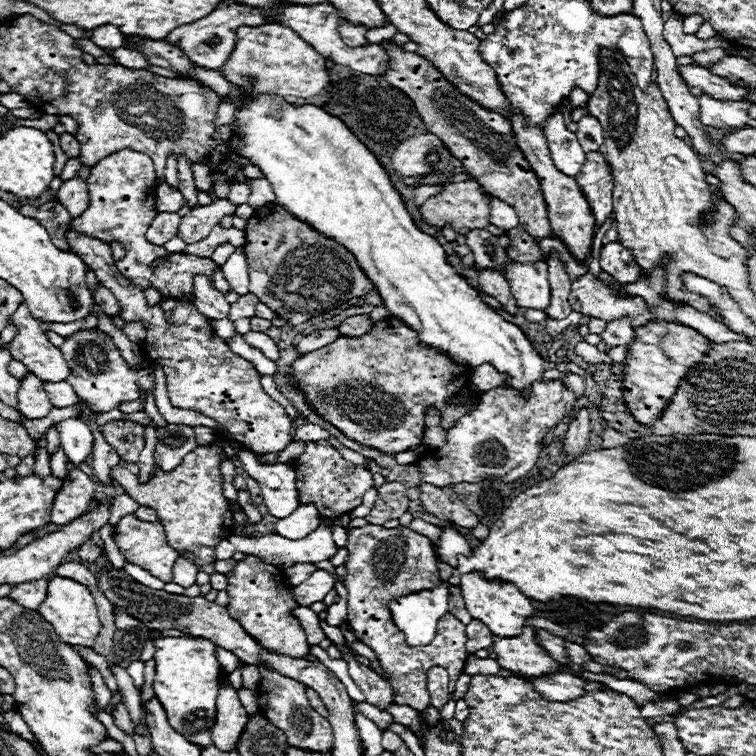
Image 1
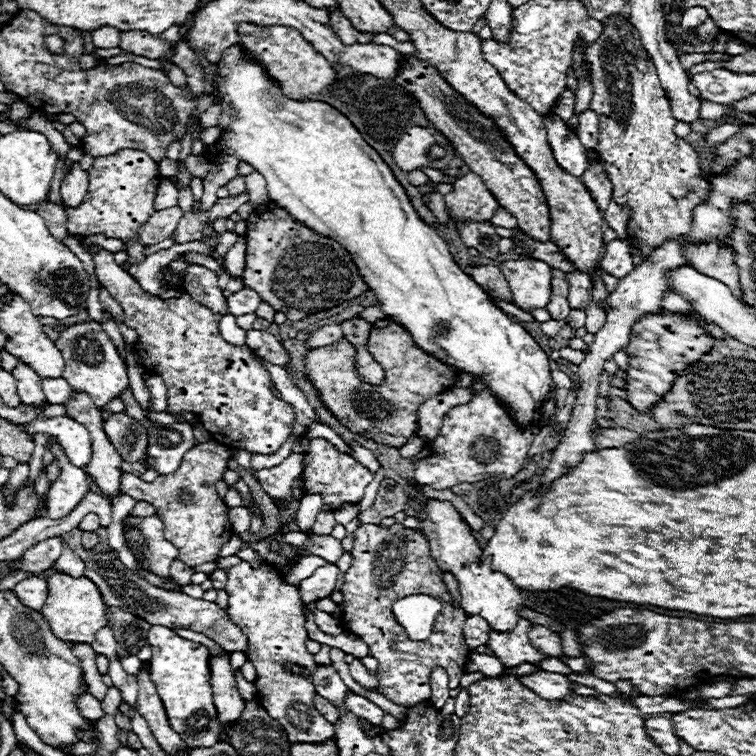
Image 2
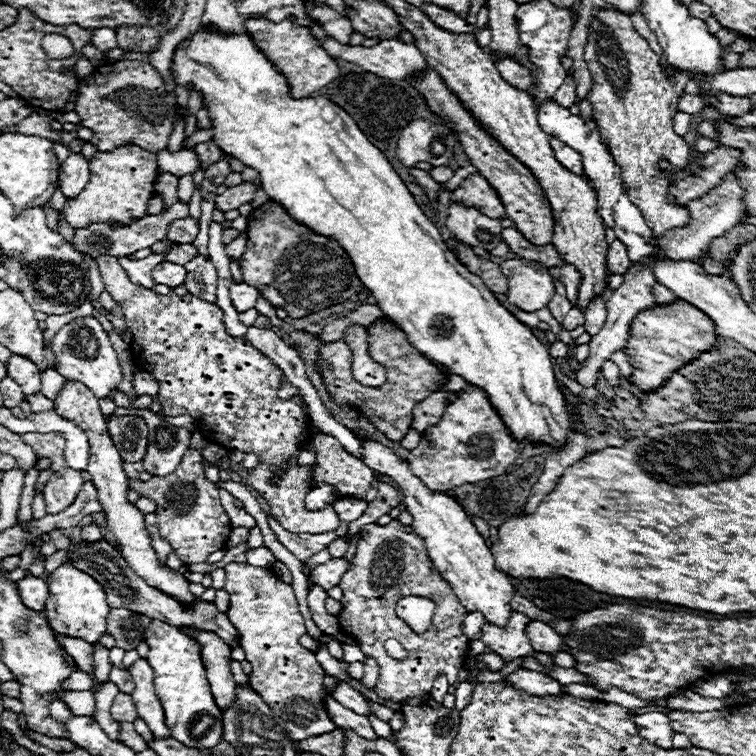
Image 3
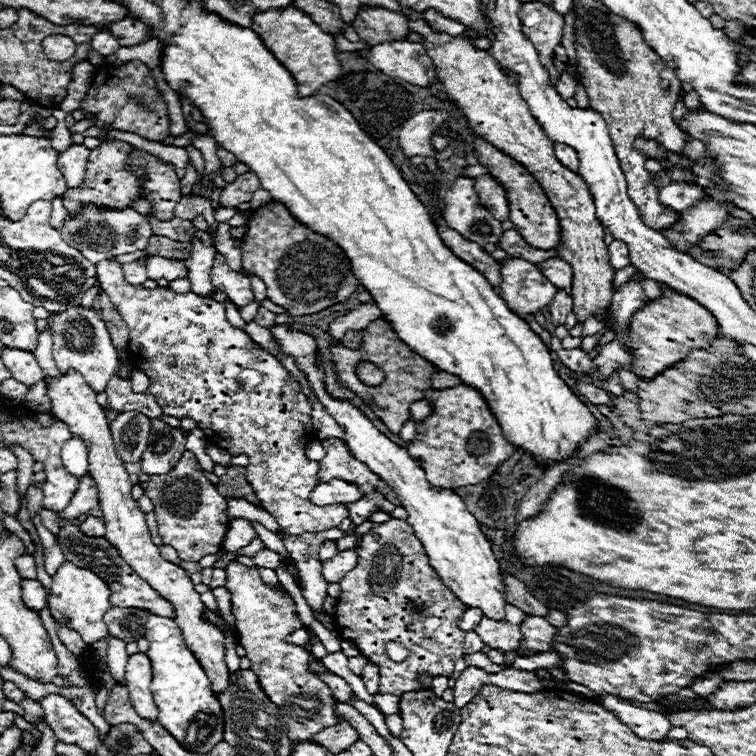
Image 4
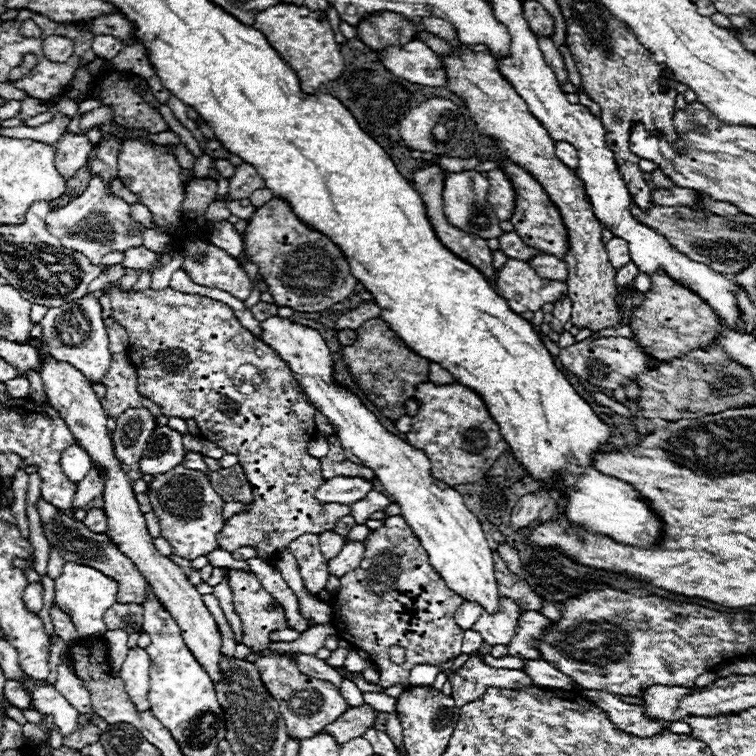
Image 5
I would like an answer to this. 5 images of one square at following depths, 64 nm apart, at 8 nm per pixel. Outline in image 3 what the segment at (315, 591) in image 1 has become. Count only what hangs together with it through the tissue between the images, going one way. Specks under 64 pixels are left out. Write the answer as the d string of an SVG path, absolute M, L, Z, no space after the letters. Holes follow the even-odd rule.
M344 556L342 558L332 558L332 560L314 568L310 584L320 584L328 592L332 586L336 586L340 582L340 578L346 574L348 568L350 568L350 562Z

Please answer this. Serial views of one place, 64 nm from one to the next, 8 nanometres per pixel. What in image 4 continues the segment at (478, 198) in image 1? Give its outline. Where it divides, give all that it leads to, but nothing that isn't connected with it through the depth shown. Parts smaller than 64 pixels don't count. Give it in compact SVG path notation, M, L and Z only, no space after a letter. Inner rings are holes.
M490 174L478 176L476 192L480 194L480 202L484 202L484 206L488 206L488 210L492 210L492 214L494 214L500 222L508 220L510 206L508 206L506 190L504 190L504 186L502 186L496 178L492 178Z

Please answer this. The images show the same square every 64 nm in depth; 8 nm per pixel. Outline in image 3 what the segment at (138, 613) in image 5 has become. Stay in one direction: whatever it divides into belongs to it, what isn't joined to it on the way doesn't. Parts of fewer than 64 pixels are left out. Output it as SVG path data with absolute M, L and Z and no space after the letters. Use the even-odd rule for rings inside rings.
M110 608L106 618L108 634L116 640L116 646L124 650L132 650L140 642L144 642L148 620L150 618L146 618L144 614L138 614L126 608Z

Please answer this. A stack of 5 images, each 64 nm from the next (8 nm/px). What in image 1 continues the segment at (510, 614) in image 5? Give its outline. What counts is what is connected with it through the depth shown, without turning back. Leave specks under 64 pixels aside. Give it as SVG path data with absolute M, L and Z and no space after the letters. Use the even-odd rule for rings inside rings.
M524 626L520 636L514 638L500 638L492 636L492 650L496 654L498 664L504 670L520 672L524 678L540 676L540 674L556 674L556 662L536 646L532 638L532 626Z

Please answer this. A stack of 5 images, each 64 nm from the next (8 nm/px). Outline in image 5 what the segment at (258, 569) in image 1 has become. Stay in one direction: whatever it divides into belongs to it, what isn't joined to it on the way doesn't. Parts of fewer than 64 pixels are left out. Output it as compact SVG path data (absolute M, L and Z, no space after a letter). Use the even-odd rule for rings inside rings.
M230 570L230 590L232 590L232 596L234 596L234 610L236 614L240 616L242 620L242 632L244 632L244 644L246 646L252 646L254 652L262 652L270 646L270 638L268 634L272 630L284 630L286 628L286 618L284 618L284 608L276 608L276 610L270 610L270 604L274 602L274 598L262 588L262 584L258 582L256 574L246 574L242 570ZM292 652L268 654L264 658L258 658L256 666L260 670L264 686L280 702L280 714L286 722L288 734L292 738L304 740L304 738L312 738L312 734L318 734L320 730L324 730L324 726L328 726L330 722L340 718L340 714L344 714L344 710L348 710L348 704L332 682L310 678L310 676L298 672L296 664L290 662L290 654Z

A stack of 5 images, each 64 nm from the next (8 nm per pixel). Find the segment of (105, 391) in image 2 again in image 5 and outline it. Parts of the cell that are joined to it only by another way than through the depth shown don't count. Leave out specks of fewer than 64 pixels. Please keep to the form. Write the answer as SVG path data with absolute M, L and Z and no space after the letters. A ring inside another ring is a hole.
M86 294L86 296L78 298L76 302L66 302L60 308L48 308L48 312L40 320L40 324L42 324L42 336L48 340L50 354L56 360L70 362L90 382L104 378L104 374L110 366L112 354L108 350L108 334L106 334L106 326L102 322L102 308L98 304L98 300L94 298L94 294Z

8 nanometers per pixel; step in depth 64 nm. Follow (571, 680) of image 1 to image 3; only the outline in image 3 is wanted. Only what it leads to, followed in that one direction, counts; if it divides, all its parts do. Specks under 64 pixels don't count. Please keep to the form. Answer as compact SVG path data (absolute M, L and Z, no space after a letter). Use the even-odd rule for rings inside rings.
M524 668L508 674L502 682L510 684L518 690L524 690L528 694L534 694L534 696L548 696L548 694L558 696L562 692L560 684L554 678L550 678L542 672L532 672L532 670L524 670Z

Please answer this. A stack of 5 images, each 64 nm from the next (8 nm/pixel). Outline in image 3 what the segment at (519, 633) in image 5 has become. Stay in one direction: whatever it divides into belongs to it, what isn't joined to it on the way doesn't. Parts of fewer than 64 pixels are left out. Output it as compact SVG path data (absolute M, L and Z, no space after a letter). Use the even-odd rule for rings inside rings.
M530 620L530 622L528 622L528 626L526 626L526 636L528 636L532 648L538 650L538 652L554 654L554 652L558 652L560 646L562 646L560 634L558 634L552 626L548 626L548 624L540 622L540 620Z

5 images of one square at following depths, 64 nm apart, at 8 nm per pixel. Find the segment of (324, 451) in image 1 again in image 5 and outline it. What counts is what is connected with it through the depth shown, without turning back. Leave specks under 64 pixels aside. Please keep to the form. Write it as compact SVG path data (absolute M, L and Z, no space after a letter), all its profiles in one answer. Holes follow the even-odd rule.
M334 436L328 438L328 444L330 444L328 454L324 458L320 458L320 462L322 462L322 474L324 474L326 480L334 478L334 476L358 476L358 478L374 480L372 470L368 470L366 466L354 464L354 462L350 462L344 456L344 450L342 450L340 442Z

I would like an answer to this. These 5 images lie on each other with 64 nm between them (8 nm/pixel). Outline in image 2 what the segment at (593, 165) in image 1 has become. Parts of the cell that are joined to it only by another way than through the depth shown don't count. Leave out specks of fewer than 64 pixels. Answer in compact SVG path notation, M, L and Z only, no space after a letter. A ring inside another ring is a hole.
M602 166L588 168L588 170L582 174L580 180L582 180L584 186L592 192L592 196L594 196L600 212L604 212L604 206L608 206L608 198L612 196L612 184L610 184L610 180L606 178Z

